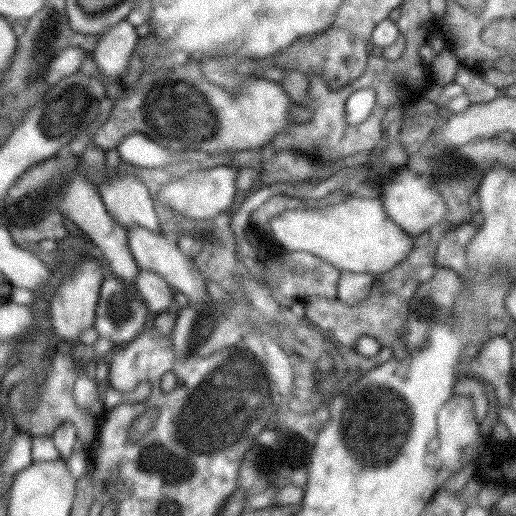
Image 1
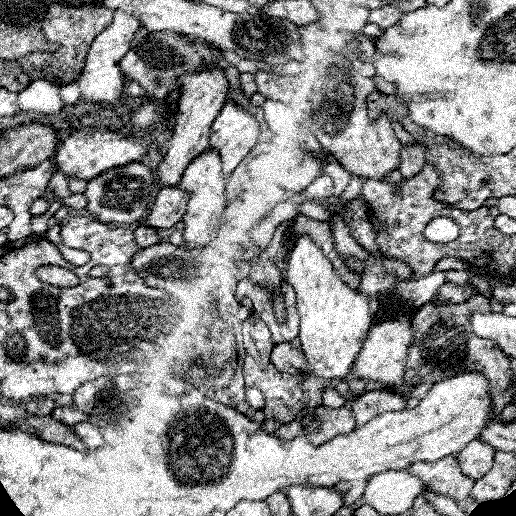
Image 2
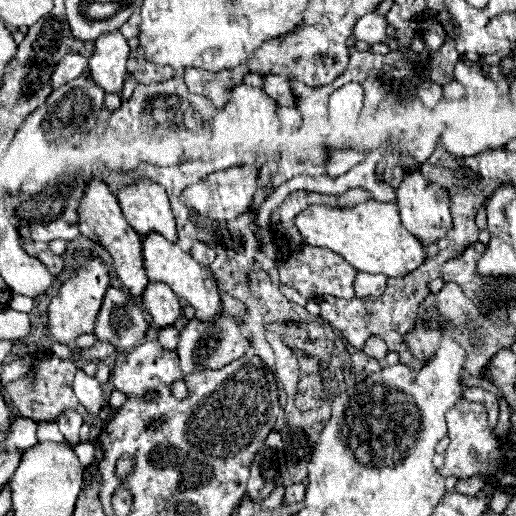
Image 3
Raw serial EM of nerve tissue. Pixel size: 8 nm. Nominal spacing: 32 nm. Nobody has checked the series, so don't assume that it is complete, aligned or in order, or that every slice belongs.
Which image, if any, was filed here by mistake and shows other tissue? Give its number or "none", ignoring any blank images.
none

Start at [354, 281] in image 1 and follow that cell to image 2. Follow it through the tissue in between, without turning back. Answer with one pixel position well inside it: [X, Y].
[289, 359]

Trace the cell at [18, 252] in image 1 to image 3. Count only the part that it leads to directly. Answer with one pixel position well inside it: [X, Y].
[26, 276]

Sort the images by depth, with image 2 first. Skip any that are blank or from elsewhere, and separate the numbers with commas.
2, 1, 3

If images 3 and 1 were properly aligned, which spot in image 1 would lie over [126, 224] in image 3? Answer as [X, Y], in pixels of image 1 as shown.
[113, 223]

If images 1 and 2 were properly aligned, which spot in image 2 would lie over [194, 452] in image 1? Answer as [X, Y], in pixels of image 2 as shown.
[70, 335]

